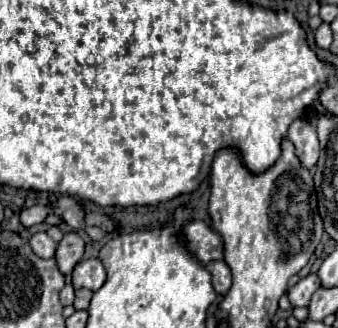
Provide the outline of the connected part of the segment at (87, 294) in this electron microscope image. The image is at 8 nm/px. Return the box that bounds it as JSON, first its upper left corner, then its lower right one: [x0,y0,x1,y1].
[74,289,92,311]

